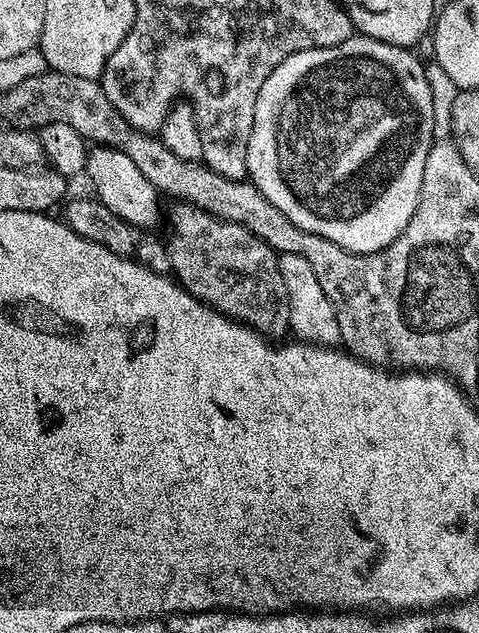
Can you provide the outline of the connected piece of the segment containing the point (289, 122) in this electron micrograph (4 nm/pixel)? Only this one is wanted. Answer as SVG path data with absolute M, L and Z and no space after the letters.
M353 35L346 43L338 43L334 47L322 47L310 51L298 51L290 55L262 83L258 91L258 99L254 107L254 127L250 131L248 144L248 177L253 185L290 219L302 231L310 231L314 235L322 235L322 239L330 239L330 243L338 243L351 253L377 253L385 249L410 223L416 213L422 191L422 171L426 171L426 155L434 140L432 132L436 129L436 101L427 82L425 62L418 58L411 48L402 45L391 45L373 37Z

